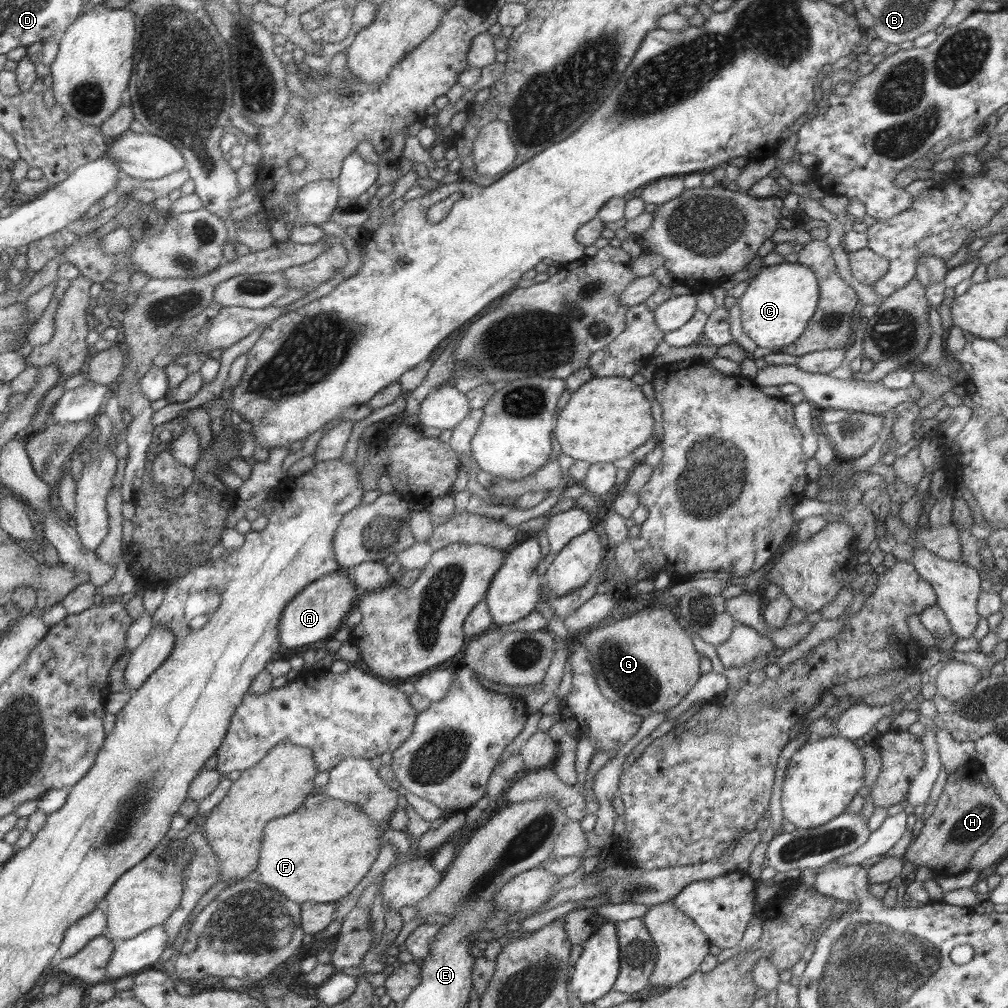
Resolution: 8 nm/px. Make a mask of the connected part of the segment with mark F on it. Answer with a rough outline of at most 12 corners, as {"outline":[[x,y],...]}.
{"outline":[[309,794],[263,827],[246,877],[296,903],[335,903],[381,832],[353,804]]}

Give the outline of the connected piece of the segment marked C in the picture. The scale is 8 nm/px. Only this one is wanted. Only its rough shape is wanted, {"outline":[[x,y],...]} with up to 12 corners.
{"outline":[[765,266],[737,299],[742,331],[779,350],[815,312],[809,268]]}

